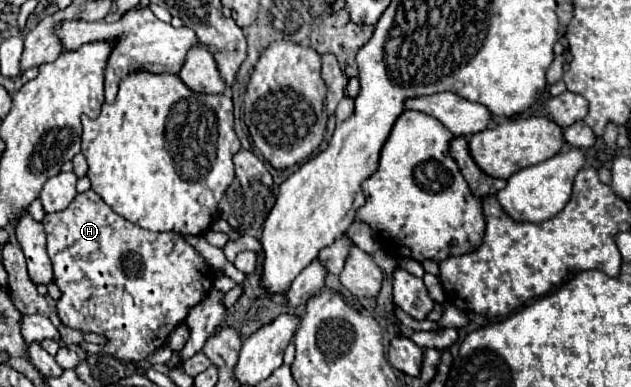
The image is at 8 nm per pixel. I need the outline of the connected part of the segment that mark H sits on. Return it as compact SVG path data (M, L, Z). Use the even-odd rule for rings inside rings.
M92 189L76 195L76 199L58 213L50 213L42 221L48 235L48 255L54 265L54 283L60 289L56 311L66 327L82 333L106 335L104 345L80 343L84 351L104 351L122 361L144 361L156 349L168 343L170 333L186 321L190 307L196 307L214 285L214 269L198 255L190 243L178 233L146 231L118 213L114 213Z

